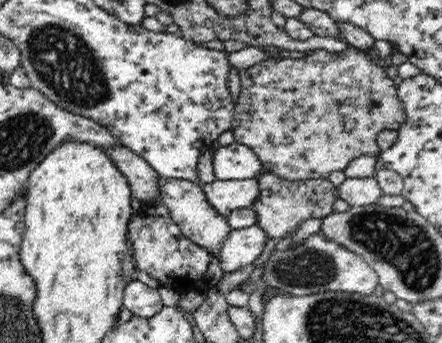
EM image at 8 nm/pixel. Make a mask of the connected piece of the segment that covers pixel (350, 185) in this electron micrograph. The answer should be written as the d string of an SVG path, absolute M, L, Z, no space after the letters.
M375 177L345 179L336 186L338 198L346 200L349 206L374 205L382 195Z

